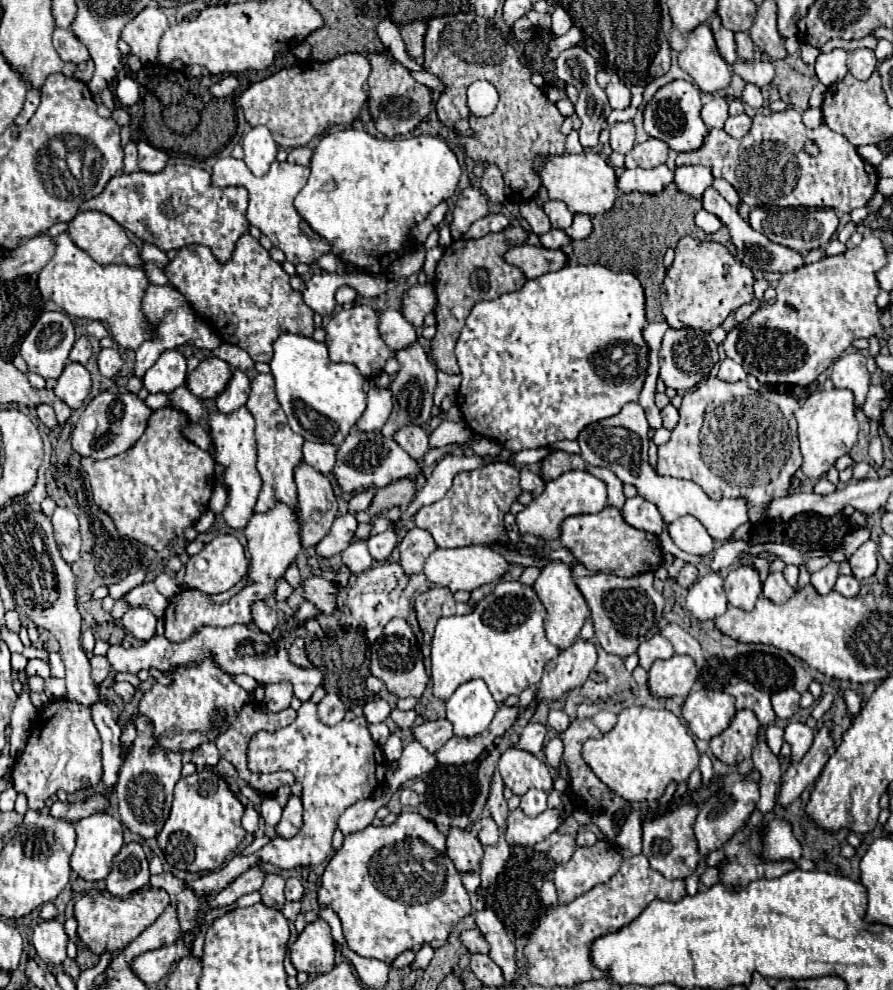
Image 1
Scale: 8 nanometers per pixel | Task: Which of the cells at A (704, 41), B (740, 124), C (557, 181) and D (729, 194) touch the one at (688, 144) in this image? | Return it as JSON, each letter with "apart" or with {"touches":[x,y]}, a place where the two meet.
{"A":{"touches":[696,85]},"B":"apart","C":"apart","D":"apart"}

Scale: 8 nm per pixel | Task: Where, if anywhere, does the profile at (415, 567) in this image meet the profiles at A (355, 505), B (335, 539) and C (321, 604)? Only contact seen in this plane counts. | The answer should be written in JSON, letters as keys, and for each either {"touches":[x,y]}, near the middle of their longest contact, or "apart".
{"A":"apart","B":"apart","C":"apart"}

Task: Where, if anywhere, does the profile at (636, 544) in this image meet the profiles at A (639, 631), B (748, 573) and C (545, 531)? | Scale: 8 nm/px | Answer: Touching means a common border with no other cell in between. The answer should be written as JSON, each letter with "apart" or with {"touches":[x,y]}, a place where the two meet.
{"A":{"touches":[612,573]},"B":"apart","C":{"touches":[578,514]}}

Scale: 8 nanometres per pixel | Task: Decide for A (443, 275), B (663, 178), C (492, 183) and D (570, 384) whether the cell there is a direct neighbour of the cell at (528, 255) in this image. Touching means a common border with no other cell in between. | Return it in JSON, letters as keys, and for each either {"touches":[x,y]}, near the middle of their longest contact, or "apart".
{"A":{"touches":[512,263]},"B":"apart","C":"apart","D":{"touches":[547,273]}}

